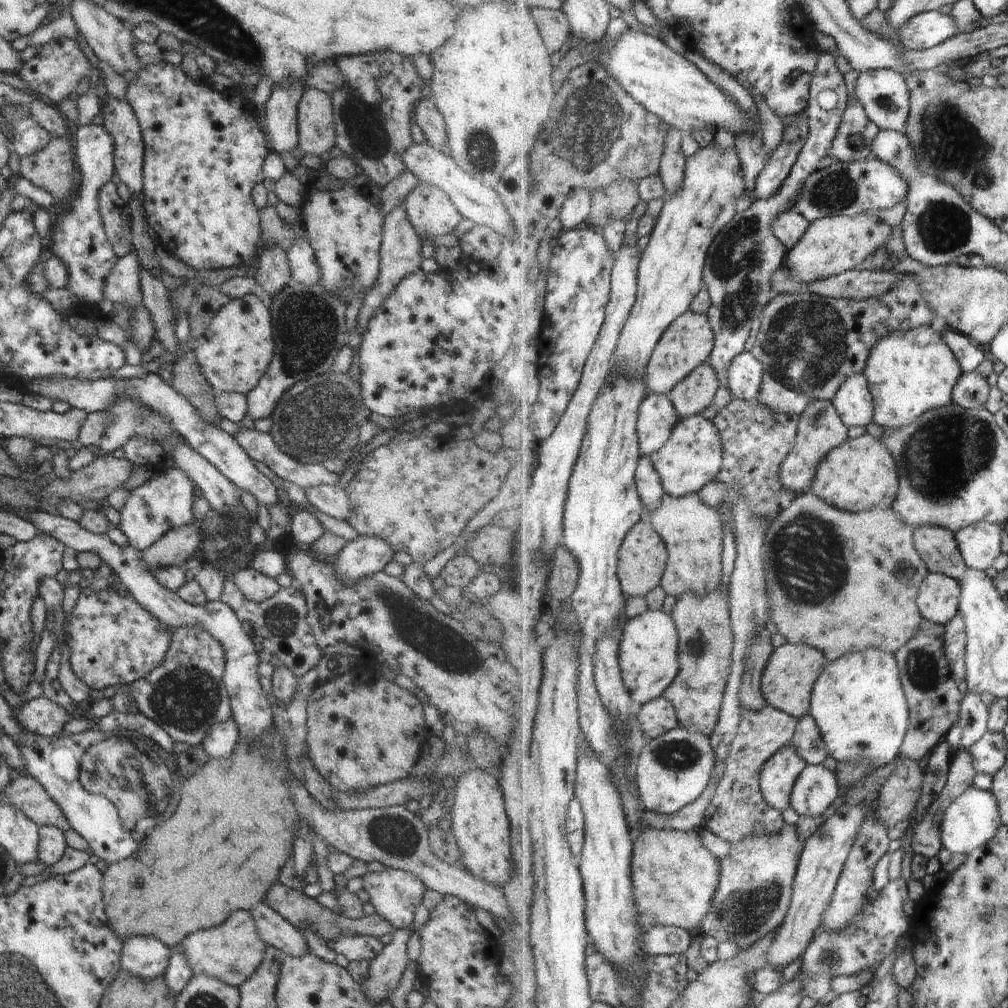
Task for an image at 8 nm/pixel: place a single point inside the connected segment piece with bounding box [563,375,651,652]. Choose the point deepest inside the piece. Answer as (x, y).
(603, 506)

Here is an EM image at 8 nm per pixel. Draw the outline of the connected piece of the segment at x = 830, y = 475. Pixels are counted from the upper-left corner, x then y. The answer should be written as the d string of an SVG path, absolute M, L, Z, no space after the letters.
M866 433L848 439L823 460L811 491L824 497L832 506L862 512L880 506L894 507L900 489L901 474L892 451L882 440Z

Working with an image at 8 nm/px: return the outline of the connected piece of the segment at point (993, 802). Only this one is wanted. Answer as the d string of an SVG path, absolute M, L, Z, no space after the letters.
M973 786L952 804L948 806L940 804L940 806L942 806L942 812L938 816L938 822L940 822L942 848L952 854L954 852L972 854L977 848L990 843L999 834L999 828L1004 825L998 798L991 789L981 790Z

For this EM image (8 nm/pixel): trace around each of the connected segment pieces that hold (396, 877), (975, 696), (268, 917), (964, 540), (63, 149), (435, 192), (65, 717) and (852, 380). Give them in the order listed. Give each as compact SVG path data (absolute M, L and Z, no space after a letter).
M387 868L381 873L368 871L362 876L362 886L368 892L369 902L384 920L388 920L394 929L406 929L413 924L414 911L423 902L423 892L428 889L411 872Z
M966 691L959 724L963 726L963 743L970 750L988 731L991 708L984 704L980 693Z
M265 902L260 903L250 912L259 937L267 946L275 946L286 956L291 957L303 957L309 952L309 946L303 932Z
M982 521L968 525L956 533L969 568L985 571L995 566L1002 554L1003 528L1002 525Z
M51 137L51 141L46 145L46 148L40 149L34 154L21 157L20 159L20 176L30 180L32 184L40 186L51 193L54 204L58 201L64 201L70 198L70 193L77 186L72 184L74 178L74 148L68 143L64 137Z
M419 182L402 206L414 230L426 238L450 234L463 217L444 191L426 183Z
M45 696L26 701L17 712L17 720L24 729L49 738L64 734L64 724L71 718L63 707Z
M865 372L848 377L833 401L850 428L865 427L875 420L875 396Z

